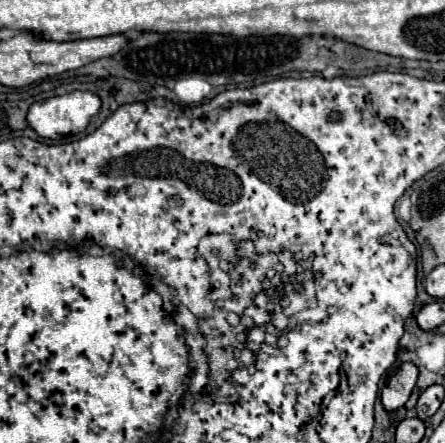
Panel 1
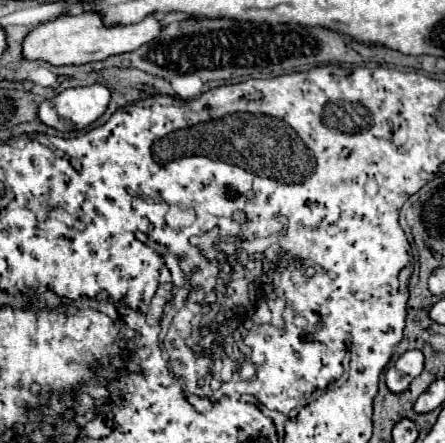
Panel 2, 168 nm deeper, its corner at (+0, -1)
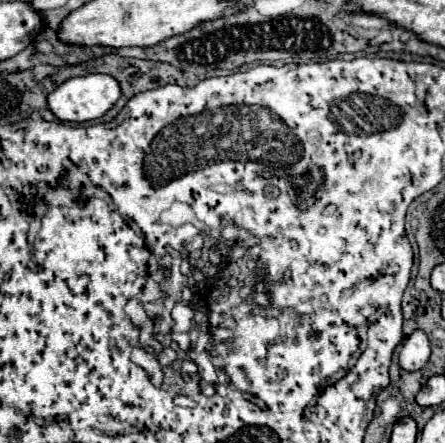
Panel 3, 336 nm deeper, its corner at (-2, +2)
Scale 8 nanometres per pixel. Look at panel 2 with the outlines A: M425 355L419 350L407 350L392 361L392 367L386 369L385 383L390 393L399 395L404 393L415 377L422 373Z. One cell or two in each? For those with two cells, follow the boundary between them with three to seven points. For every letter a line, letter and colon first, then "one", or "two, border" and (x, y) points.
A: one

